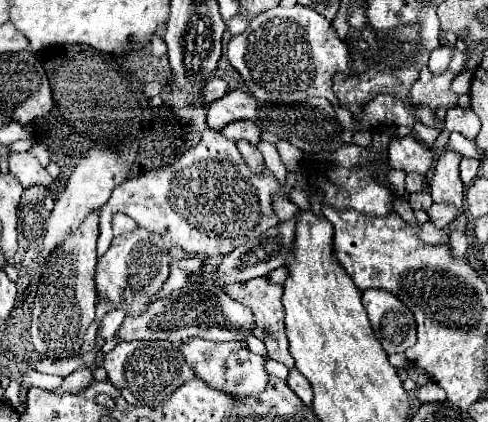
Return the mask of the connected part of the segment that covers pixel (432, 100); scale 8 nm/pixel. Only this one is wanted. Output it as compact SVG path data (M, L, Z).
M453 47L453 56L448 66L448 70L440 76L432 76L432 72L428 68L422 68L420 78L416 80L416 84L410 90L410 100L420 104L426 102L430 104L432 110L436 110L438 106L446 104L446 102L454 102L456 104L456 94L450 94L450 84L452 80L464 70L464 62L466 62L466 52L458 52Z

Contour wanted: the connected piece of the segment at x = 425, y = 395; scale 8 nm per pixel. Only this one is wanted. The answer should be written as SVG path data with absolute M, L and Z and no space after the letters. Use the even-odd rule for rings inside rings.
M428 382L416 390L416 398L420 402L442 402L442 400L446 400L446 394L442 392L442 388L438 384Z

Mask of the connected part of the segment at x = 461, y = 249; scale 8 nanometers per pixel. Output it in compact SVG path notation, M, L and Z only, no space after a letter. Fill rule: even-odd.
M450 230L450 250L454 252L454 256L468 256L468 242L466 242L466 234L460 230Z

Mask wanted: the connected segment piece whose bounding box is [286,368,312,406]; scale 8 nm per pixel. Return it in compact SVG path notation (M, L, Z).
M292 368L290 370L290 376L288 376L288 380L286 380L286 384L294 390L294 394L306 404L306 406L310 406L312 404L312 392L310 392L310 382L296 370L296 368Z

